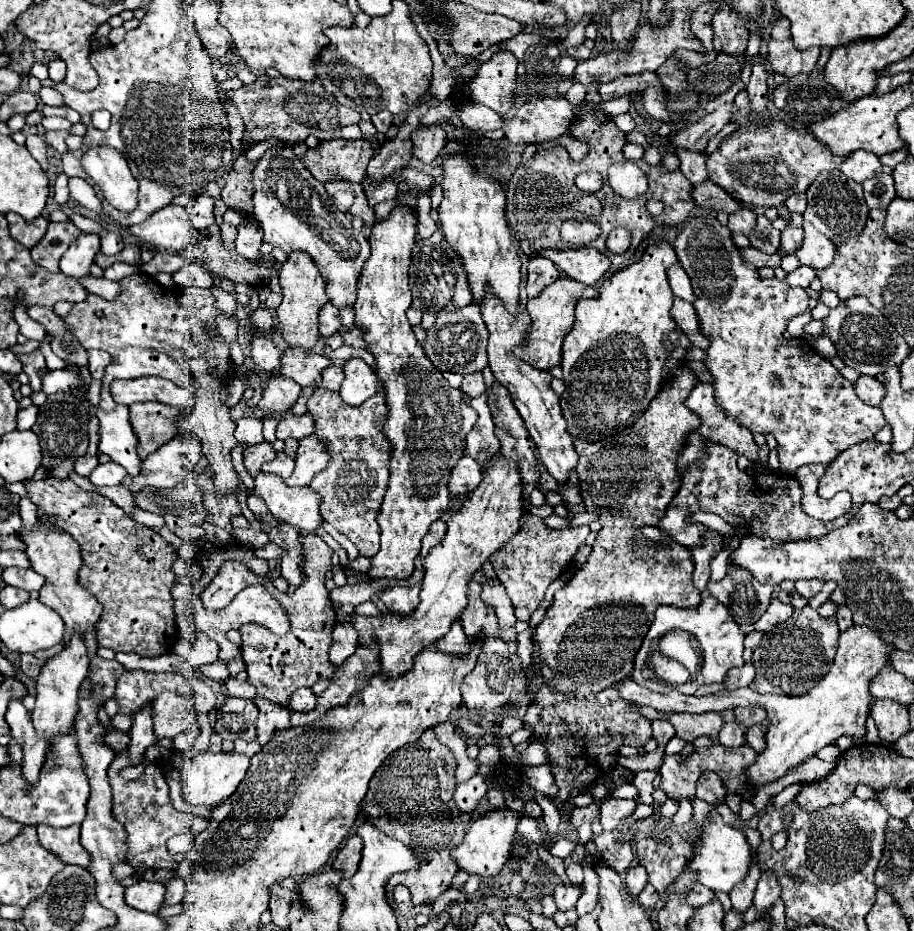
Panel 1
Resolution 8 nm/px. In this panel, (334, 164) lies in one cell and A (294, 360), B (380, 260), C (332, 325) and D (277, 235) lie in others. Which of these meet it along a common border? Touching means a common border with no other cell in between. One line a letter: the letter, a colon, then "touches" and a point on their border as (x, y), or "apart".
A: apart
B: apart
C: apart
D: touches (309, 171)

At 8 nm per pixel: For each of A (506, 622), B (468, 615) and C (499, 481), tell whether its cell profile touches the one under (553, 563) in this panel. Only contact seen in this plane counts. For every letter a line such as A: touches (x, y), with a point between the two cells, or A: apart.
A: touches (509, 597)
B: apart
C: touches (511, 538)

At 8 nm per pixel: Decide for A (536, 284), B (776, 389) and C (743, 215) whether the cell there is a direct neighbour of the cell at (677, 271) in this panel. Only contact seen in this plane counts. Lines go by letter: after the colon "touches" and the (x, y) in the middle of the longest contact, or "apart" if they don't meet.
A: apart
B: touches (689, 279)
C: apart

